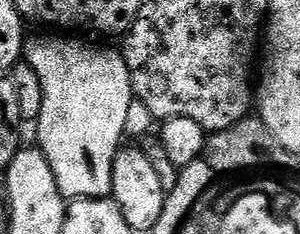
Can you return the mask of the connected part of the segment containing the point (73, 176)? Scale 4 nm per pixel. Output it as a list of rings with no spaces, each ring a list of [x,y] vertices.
[[[64,35],[48,36],[52,37],[44,37],[33,45],[31,42],[26,49],[28,65],[34,67],[38,83],[42,83],[42,111],[40,120],[34,125],[36,137],[40,140],[37,141],[38,148],[46,155],[50,171],[54,171],[58,191],[64,198],[108,197],[112,192],[114,159],[125,140],[126,115],[134,100],[128,68],[119,52],[111,53],[108,49],[87,45],[84,39],[69,39]]]

